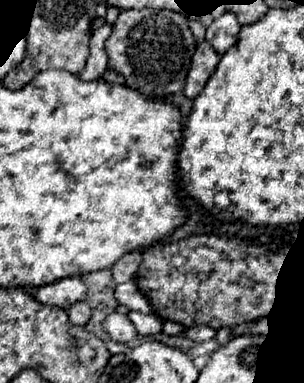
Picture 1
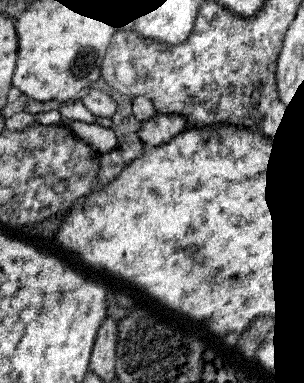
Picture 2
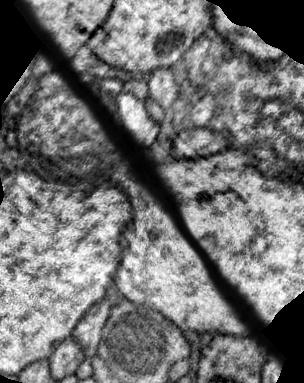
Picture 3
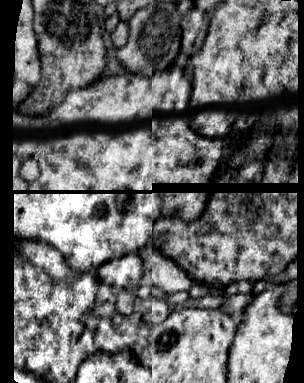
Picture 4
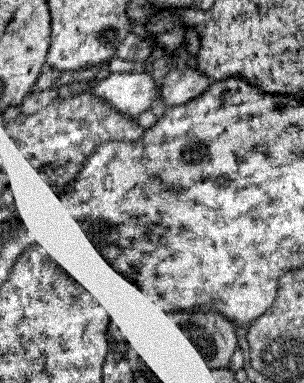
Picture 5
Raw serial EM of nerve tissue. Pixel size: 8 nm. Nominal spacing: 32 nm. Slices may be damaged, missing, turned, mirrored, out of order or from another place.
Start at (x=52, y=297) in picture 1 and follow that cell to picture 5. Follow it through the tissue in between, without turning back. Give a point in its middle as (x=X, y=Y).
(x=180, y=87)

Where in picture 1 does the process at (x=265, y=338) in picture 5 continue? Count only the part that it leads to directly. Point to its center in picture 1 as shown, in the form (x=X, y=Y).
(x=57, y=36)

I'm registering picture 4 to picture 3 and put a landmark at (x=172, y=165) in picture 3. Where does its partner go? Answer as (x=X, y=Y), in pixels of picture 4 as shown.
(x=134, y=244)

